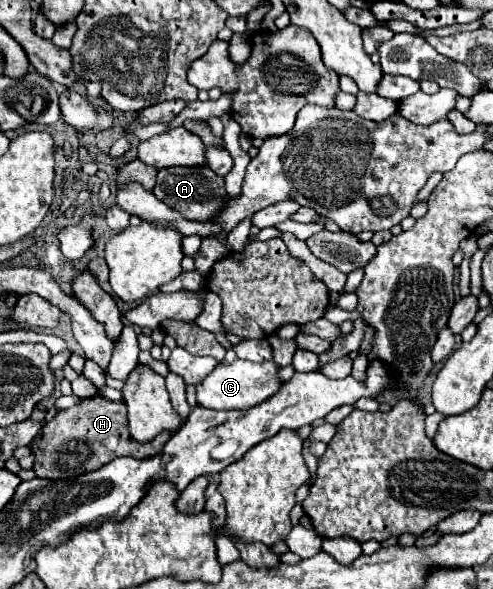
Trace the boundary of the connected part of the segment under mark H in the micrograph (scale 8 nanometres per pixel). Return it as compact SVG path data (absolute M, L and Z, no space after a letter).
M99 395L81 399L77 405L59 411L49 423L43 425L43 435L39 441L33 441L31 453L35 455L33 471L41 479L67 479L67 477L79 477L83 473L95 471L103 467L105 463L117 459L117 457L135 457L145 459L161 453L161 447L167 443L167 439L173 435L173 431L161 431L153 441L149 443L137 443L127 427L127 407L125 403L113 403Z

